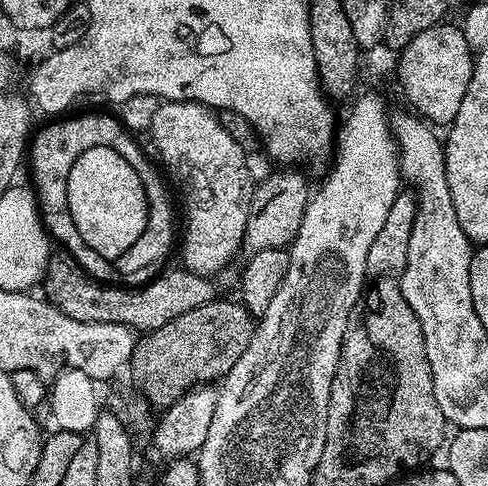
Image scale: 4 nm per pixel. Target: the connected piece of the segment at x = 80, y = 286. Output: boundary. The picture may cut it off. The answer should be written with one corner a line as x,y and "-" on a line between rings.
50,255
49,264
45,267
44,295
63,314
79,322
115,322
144,334
171,322
171,318
179,318
179,314
187,314
187,310
195,310
195,306
203,306
215,296
212,279
196,276
181,266
155,277
142,288
116,288
116,283
102,282
89,275
74,262
72,256
60,255

